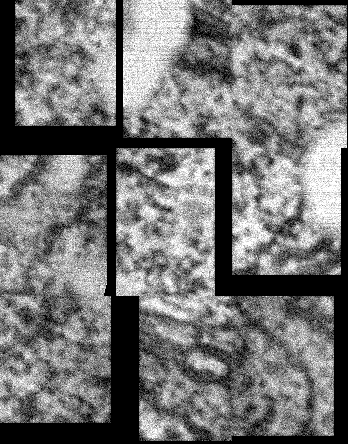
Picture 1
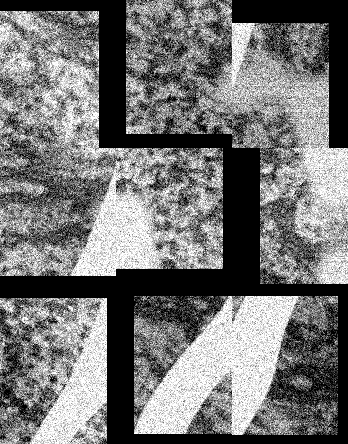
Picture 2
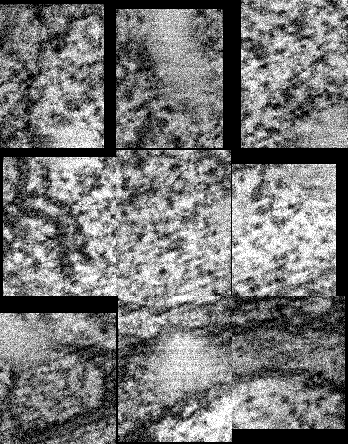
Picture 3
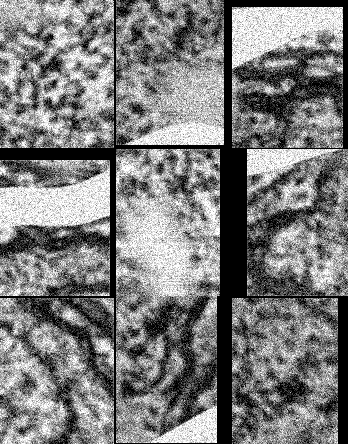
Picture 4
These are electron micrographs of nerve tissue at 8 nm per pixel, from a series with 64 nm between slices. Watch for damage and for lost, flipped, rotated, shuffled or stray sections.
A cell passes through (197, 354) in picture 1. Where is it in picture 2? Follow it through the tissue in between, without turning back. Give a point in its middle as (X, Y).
(303, 383)

